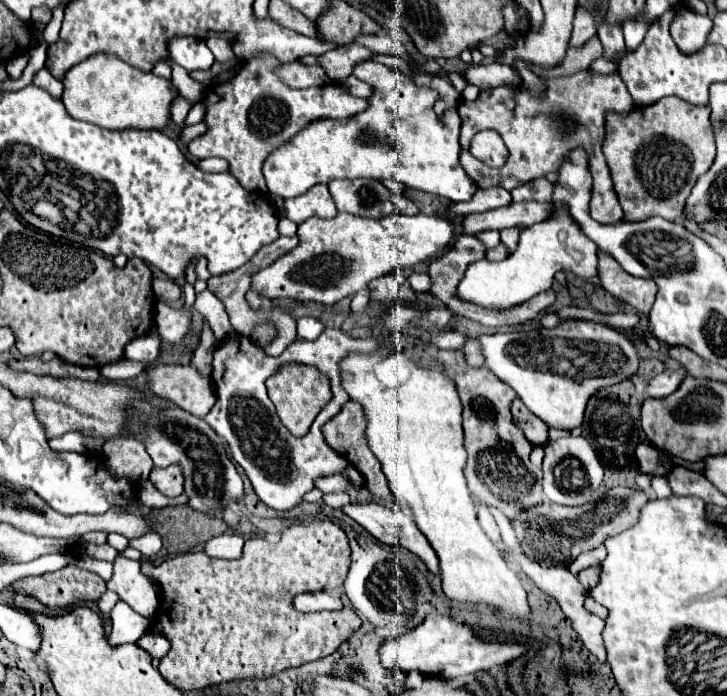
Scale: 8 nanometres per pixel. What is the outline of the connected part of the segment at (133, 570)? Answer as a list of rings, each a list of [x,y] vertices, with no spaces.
[[[118,555],[113,562],[113,575],[108,581],[108,589],[116,591],[116,595],[140,615],[152,617],[156,613],[158,597],[156,591],[152,591],[152,581],[141,573],[139,562]]]

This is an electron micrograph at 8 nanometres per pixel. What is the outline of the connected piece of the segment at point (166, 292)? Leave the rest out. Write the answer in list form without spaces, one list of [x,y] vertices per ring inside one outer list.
[[[152,279],[152,291],[162,302],[171,302],[181,297],[181,288],[170,279]]]

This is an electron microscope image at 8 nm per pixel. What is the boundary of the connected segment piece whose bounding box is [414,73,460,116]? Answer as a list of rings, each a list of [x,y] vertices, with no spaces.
[[[416,75],[416,85],[422,85],[422,87],[430,87],[430,89],[436,89],[438,91],[438,99],[434,103],[434,112],[438,116],[442,116],[446,109],[450,107],[456,107],[460,103],[460,93],[452,87],[452,83],[446,79],[446,77],[436,77],[436,75]]]

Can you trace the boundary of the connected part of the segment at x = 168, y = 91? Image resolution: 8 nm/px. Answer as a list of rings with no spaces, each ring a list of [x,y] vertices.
[[[94,53],[90,59],[74,65],[62,83],[62,103],[66,111],[76,119],[84,119],[106,129],[162,129],[170,121],[170,101],[176,95],[170,81],[154,73],[134,69],[106,53]]]

